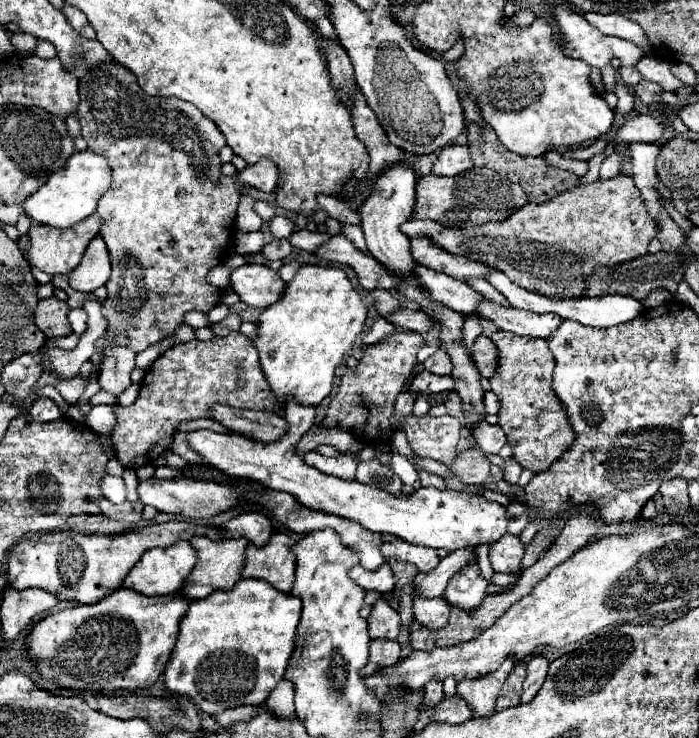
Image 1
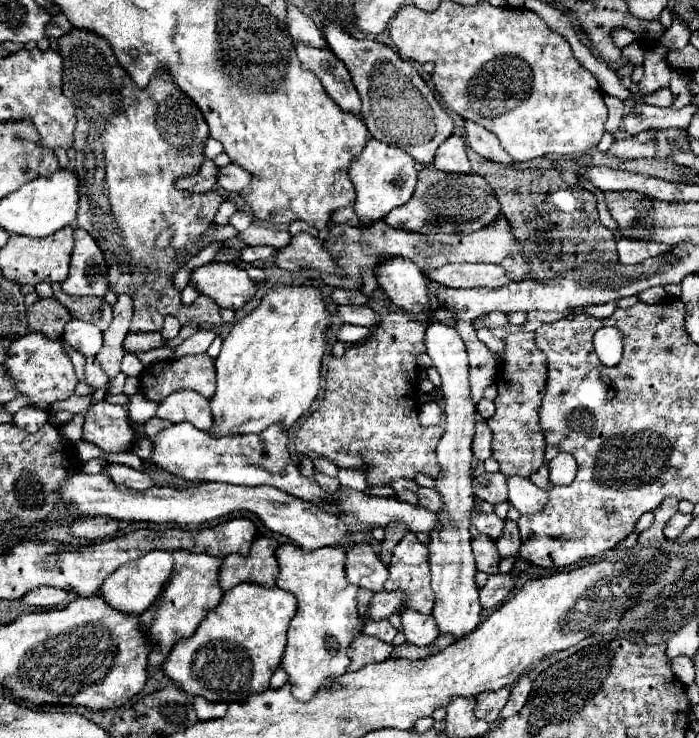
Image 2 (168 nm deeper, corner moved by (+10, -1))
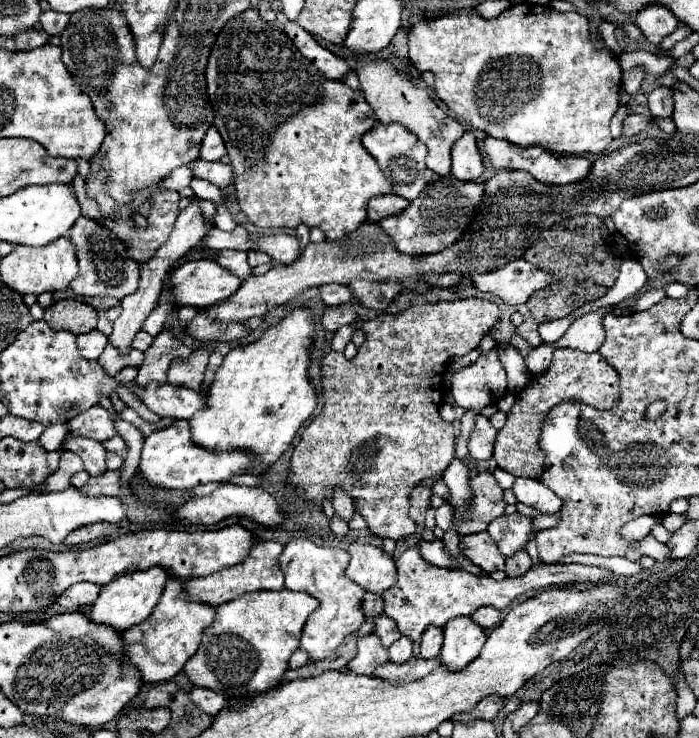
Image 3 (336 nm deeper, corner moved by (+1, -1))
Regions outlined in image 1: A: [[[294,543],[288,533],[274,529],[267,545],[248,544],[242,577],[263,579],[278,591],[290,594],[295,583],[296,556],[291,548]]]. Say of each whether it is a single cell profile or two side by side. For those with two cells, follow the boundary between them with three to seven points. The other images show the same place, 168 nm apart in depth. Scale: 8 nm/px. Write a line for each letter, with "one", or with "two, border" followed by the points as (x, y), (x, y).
A: one

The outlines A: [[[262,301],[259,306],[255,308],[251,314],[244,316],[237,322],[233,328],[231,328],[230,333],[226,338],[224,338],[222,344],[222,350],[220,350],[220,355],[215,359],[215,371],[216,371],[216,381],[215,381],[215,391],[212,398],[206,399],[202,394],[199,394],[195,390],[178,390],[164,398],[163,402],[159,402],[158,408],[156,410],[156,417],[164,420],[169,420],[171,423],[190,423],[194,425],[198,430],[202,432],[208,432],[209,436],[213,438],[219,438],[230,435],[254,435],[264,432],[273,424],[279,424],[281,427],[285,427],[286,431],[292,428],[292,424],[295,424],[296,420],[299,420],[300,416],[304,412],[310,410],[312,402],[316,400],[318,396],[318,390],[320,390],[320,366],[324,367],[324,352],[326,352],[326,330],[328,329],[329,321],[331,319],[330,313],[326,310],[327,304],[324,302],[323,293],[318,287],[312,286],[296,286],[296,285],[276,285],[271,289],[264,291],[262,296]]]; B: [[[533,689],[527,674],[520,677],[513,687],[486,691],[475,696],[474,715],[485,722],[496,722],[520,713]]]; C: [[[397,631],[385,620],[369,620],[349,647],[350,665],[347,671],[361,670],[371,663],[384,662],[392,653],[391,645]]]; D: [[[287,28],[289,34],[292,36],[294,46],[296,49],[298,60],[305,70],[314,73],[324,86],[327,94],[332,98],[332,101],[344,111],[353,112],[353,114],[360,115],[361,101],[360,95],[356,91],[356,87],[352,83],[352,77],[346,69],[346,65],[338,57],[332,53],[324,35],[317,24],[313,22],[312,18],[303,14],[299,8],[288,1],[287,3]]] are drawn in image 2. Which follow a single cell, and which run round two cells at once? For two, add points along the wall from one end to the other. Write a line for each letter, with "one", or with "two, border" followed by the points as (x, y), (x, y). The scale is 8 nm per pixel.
A: two, border (209, 399), (208, 405), (212, 424), (211, 428), (207, 431)
B: two, border (510, 688), (507, 700), (499, 711), (499, 719)
C: two, border (363, 633), (376, 637), (390, 645)
D: two, border (294, 41), (300, 40), (310, 45), (326, 47)

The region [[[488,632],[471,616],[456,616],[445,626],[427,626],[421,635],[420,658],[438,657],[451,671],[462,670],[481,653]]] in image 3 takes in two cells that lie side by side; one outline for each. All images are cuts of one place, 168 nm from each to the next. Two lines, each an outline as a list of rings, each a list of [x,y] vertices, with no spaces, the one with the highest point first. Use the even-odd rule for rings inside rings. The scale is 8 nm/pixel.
[[[456,616],[442,627],[443,645],[438,658],[451,671],[462,670],[481,653],[488,632],[471,616]]]
[[[427,626],[421,635],[420,658],[438,657],[443,645],[444,633],[442,627]]]

